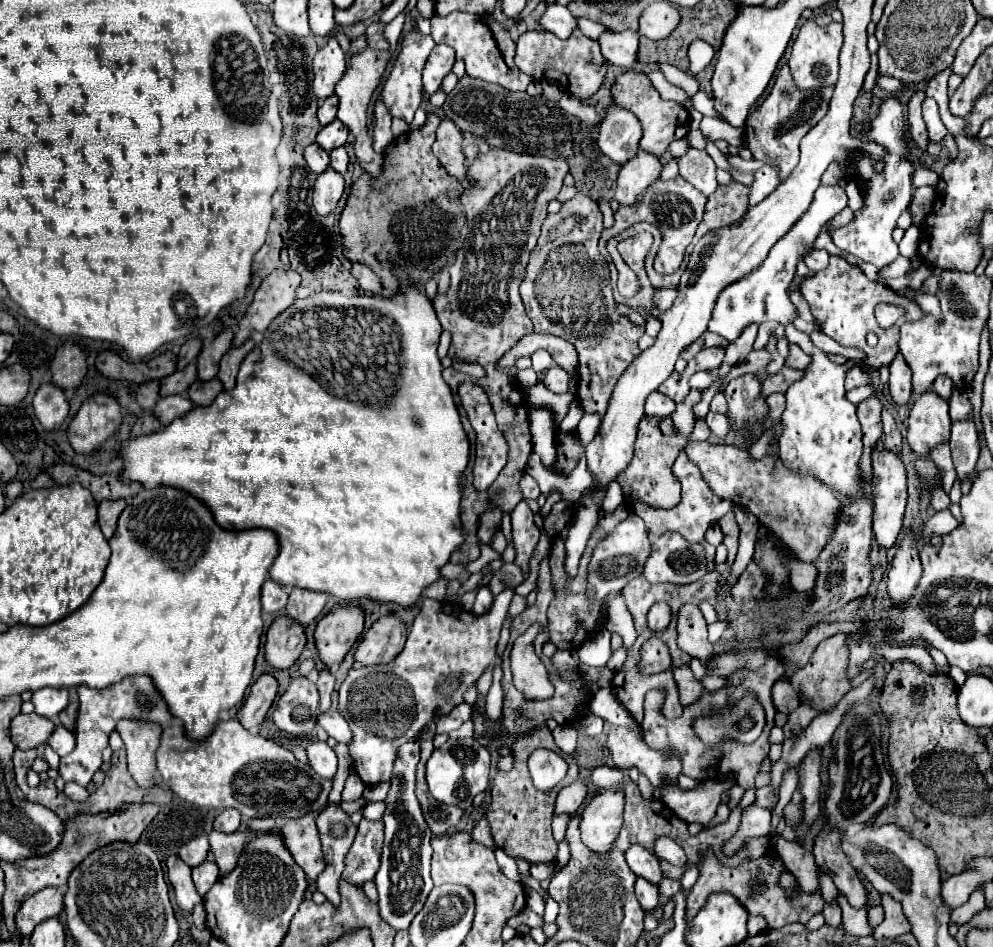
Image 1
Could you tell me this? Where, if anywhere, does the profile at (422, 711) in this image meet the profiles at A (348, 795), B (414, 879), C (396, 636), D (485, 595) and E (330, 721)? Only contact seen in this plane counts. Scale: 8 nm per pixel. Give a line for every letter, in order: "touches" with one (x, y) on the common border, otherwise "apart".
A: touches (360, 777)
B: touches (396, 756)
C: touches (392, 659)
D: touches (484, 613)
E: touches (348, 724)

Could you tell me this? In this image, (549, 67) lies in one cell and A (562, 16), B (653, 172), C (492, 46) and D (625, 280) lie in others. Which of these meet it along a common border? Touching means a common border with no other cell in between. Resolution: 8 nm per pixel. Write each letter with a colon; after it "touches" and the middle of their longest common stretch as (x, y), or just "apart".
A: touches (557, 36)
B: apart
C: touches (518, 67)
D: apart

